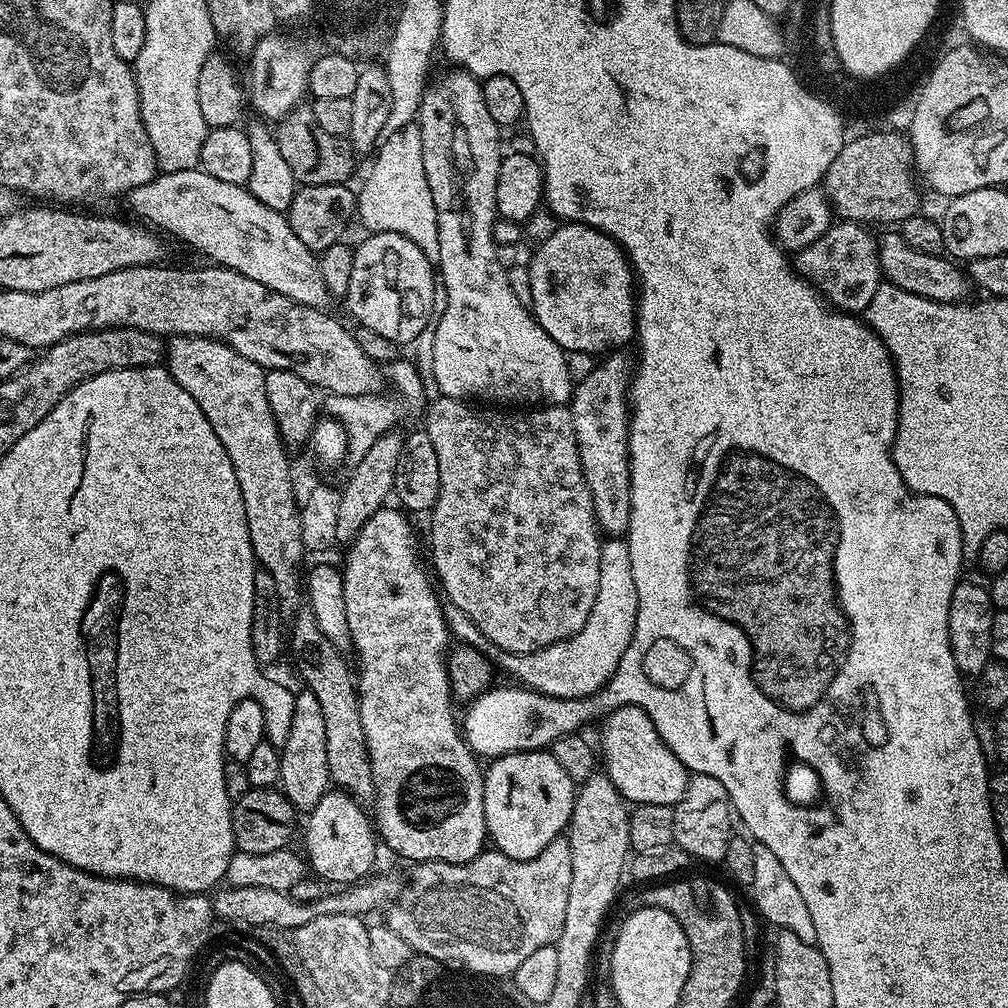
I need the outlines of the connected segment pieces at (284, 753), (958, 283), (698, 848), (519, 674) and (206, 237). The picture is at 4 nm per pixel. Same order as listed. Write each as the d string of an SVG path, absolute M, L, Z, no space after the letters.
M300 690L295 695L290 734L287 735L284 747L280 749L282 774L279 787L297 813L307 814L314 810L314 806L318 806L320 799L330 790L326 762L326 722L322 718L322 705L312 692Z
M888 230L878 240L880 250L880 271L883 279L901 292L918 294L922 298L930 298L934 302L959 304L969 299L968 291L973 291L974 285L965 269L959 263L953 262L947 255L935 256L922 254L922 250L914 250L900 237L899 231Z
M693 775L683 798L675 804L675 810L674 843L688 852L693 861L723 861L726 846L734 835L734 809L731 798L726 794L726 786L713 776Z
M608 538L600 546L600 565L598 566L598 598L594 598L594 610L590 610L590 618L586 618L586 626L578 630L569 640L551 644L537 652L503 652L494 642L490 642L470 622L458 606L444 604L444 621L448 623L448 631L461 645L476 648L481 655L492 662L497 669L509 672L513 681L519 682L533 692L541 692L554 698L574 698L589 696L600 692L610 682L612 675L618 670L618 662L624 660L626 646L630 646L630 638L636 629L638 614L638 590L634 586L634 570L630 570L630 550L627 539Z
M194 167L177 172L160 172L150 182L127 192L127 200L133 214L141 216L136 218L141 221L149 220L144 222L153 229L161 233L169 232L170 235L177 236L182 243L197 248L202 255L212 259L209 261L213 265L229 268L238 274L246 274L246 278L254 278L254 282L262 282L262 286L270 286L270 290L278 290L278 294L286 294L286 298L302 306L323 309L329 307L330 297L326 290L326 282L322 282L322 270L317 253L310 251L298 239L298 234L290 230L290 222L283 211L263 205L245 185L221 182L219 178L210 178L210 174Z

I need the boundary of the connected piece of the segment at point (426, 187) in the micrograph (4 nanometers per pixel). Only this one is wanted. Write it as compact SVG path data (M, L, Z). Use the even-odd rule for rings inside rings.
M410 123L391 134L375 149L372 158L372 169L364 185L358 188L358 220L368 227L369 233L393 232L410 238L410 242L414 242L414 246L418 246L428 260L435 262L438 258L438 218L434 198L430 194L430 182L426 182L426 166L422 166L422 130L419 123Z

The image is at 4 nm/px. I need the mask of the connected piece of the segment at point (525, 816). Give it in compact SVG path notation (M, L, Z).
M551 751L511 752L495 757L484 772L484 821L495 851L515 860L542 854L567 829L577 785Z

